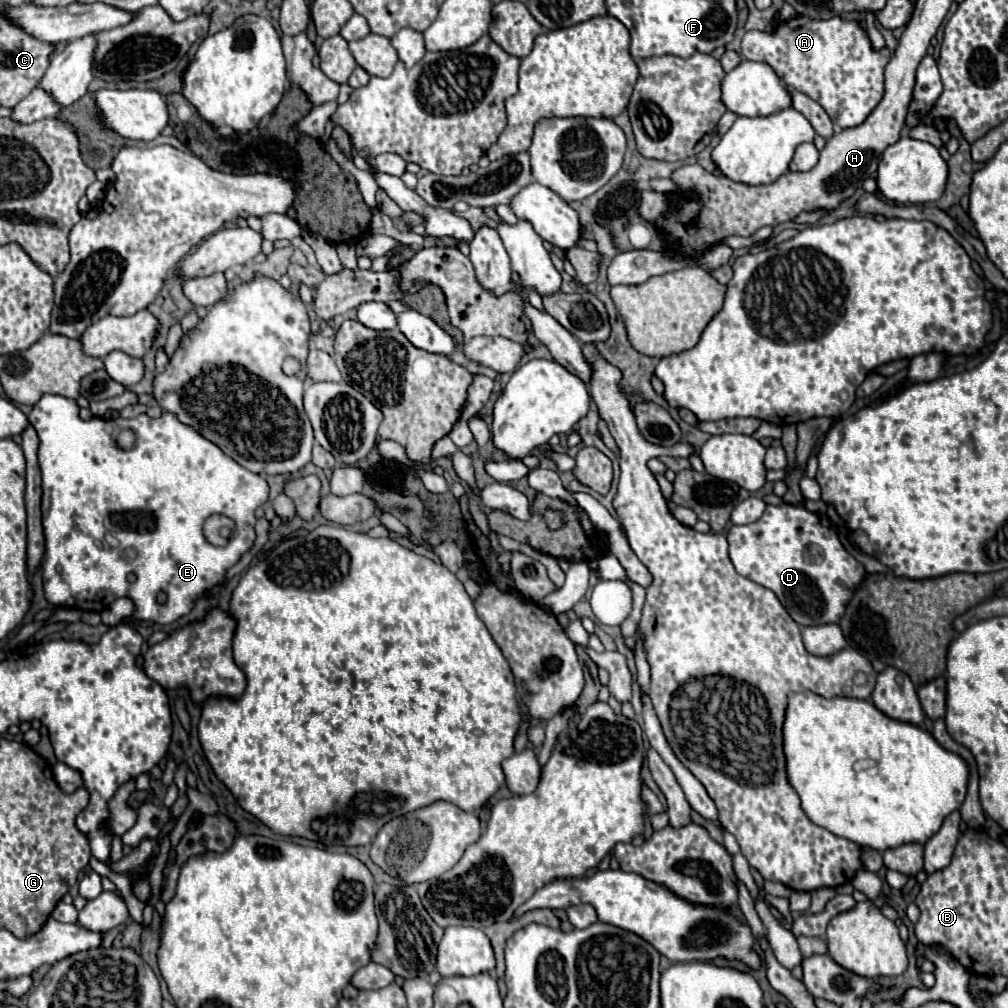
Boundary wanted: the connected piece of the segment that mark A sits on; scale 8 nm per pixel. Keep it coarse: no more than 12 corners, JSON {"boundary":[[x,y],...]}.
{"boundary":[[804,16],[742,38],[816,100],[860,126],[884,94],[886,48],[860,24]]}

